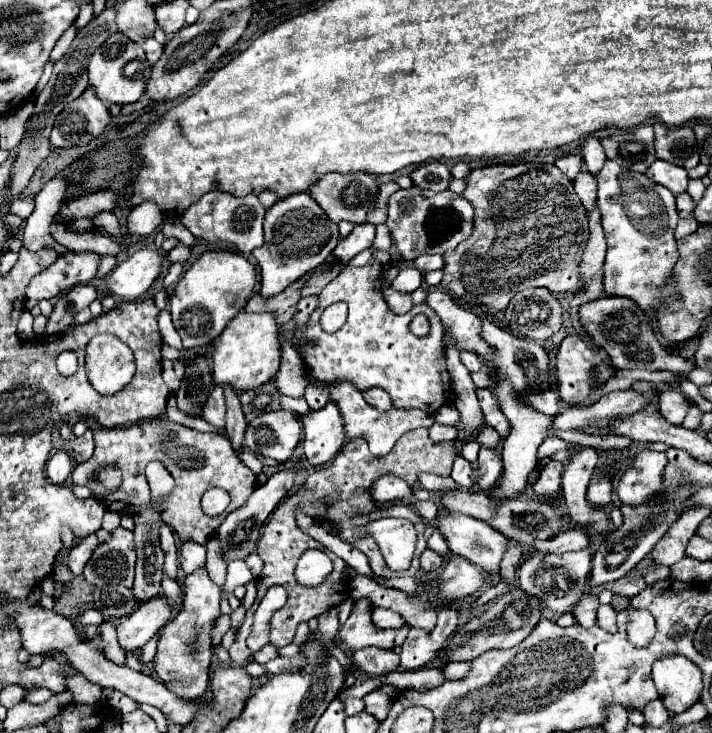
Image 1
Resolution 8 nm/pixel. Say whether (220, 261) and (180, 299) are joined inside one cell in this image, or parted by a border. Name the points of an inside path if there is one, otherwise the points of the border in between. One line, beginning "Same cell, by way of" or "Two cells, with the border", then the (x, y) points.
Same cell, by way of (206, 286)

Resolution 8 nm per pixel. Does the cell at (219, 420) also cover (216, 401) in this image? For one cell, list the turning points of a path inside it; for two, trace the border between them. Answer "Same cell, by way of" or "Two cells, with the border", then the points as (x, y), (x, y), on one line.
Same cell, by way of (220, 410)

